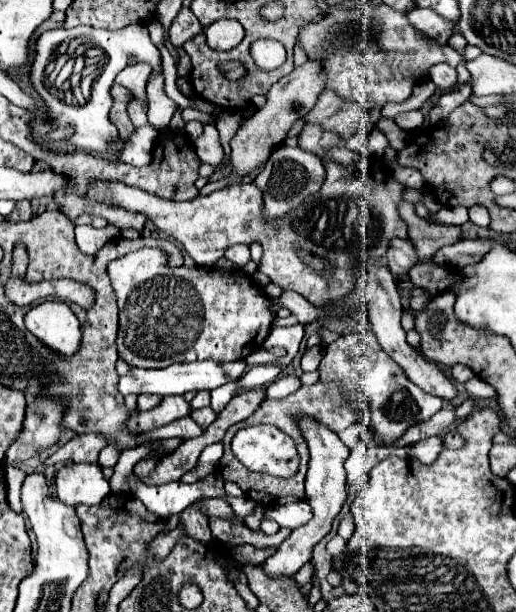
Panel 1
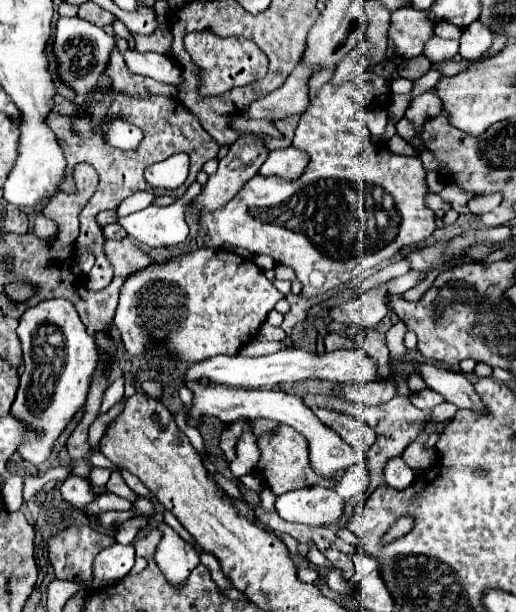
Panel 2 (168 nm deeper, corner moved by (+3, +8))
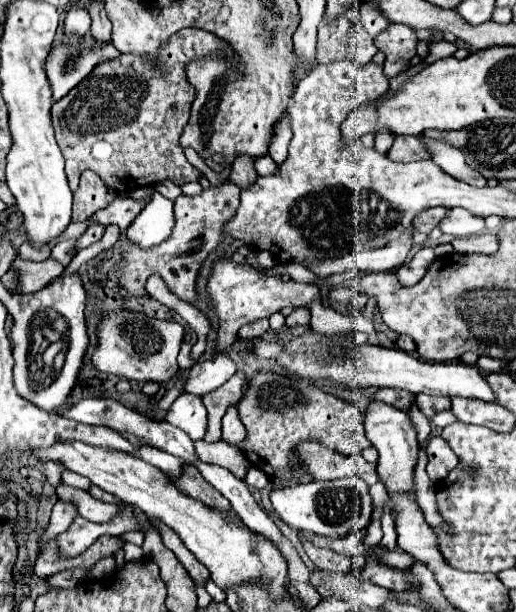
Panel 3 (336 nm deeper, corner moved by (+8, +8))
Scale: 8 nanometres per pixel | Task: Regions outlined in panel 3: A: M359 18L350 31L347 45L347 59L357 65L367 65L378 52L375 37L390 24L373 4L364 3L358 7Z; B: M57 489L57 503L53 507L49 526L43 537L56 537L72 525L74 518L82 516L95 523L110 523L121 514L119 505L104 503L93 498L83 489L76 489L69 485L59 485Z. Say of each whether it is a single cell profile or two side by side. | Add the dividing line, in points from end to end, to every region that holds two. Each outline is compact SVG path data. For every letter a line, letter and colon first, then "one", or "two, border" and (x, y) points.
A: one
B: two, border (58, 498), (69, 500), (77, 508), (79, 515)

